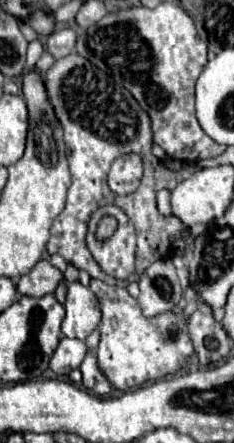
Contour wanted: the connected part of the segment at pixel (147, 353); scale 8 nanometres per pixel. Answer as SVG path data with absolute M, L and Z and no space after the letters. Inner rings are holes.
M91 280L91 290L97 294L101 304L101 340L97 346L97 364L109 384L115 390L139 388L145 382L165 378L183 368L185 360L193 354L193 346L187 332L187 318L175 312L163 312L155 318L141 314L139 302L129 296L125 288L107 286L101 280Z

